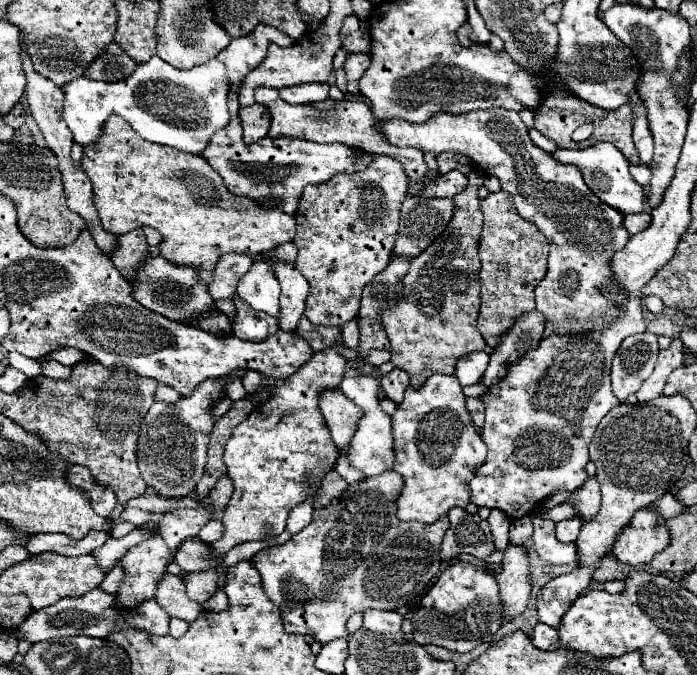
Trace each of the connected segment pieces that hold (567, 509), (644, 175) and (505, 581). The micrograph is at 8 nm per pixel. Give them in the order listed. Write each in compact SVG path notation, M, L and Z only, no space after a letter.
M563 503L563 505L557 505L557 507L549 509L549 511L543 511L543 515L545 515L547 519L551 519L551 521L563 521L563 519L575 517L577 513L573 513L573 505Z
M633 165L629 171L631 171L633 179L635 179L641 187L647 187L647 185L649 185L649 179L651 179L651 169L649 169L647 165Z
M509 543L503 551L501 573L497 575L497 583L501 589L503 609L507 613L505 621L521 615L527 607L527 599L531 593L531 571L529 571L529 555L527 545Z

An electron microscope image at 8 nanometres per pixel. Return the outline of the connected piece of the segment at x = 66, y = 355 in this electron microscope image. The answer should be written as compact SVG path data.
M59 349L59 351L53 351L53 353L45 355L45 357L39 357L37 361L49 361L49 359L55 359L55 361L59 361L59 363L63 363L63 365L73 367L75 363L83 361L85 355L83 355L81 351L77 351L77 349Z

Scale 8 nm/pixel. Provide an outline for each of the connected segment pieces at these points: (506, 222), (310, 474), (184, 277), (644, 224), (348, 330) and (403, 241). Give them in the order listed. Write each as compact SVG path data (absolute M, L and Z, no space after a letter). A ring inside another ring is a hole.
M497 191L481 199L481 213L483 213L483 231L479 237L481 311L477 319L477 329L483 335L485 343L489 347L495 347L499 343L499 335L511 329L513 321L521 313L535 309L533 289L545 277L549 243L533 227L533 223L517 215L513 199L505 191Z
M329 347L321 353L315 353L311 361L307 361L299 371L295 371L285 383L267 399L267 403L255 403L251 415L235 427L231 439L225 445L223 461L227 465L227 477L233 481L233 495L223 513L223 539L213 543L211 549L215 555L227 555L227 551L245 541L259 541L269 533L281 535L285 529L285 521L289 511L303 503L309 495L309 489L321 483L323 475L327 475L339 457L339 449L329 435L327 423L323 423L323 415L319 415L319 391L323 387L339 387L345 373L345 359L339 353L339 347Z
M161 255L145 257L145 265L137 269L137 277L131 281L131 289L133 299L139 301L143 307L177 323L191 323L193 319L207 315L215 309L213 297L209 295L205 283L199 279L199 267L171 265Z
M645 211L633 213L633 215L625 215L625 219L623 219L623 227L627 229L629 235L635 235L635 233L647 229L649 223L651 223L651 215L645 213Z
M357 317L351 319L351 323L345 323L343 325L343 339L345 339L345 345L349 349L355 349L357 351L357 345L359 345L359 325L357 325Z
M407 195L401 205L399 235L391 259L413 259L423 253L447 227L453 215L453 199L421 199Z

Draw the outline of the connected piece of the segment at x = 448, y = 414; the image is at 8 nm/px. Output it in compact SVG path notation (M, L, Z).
M433 375L423 387L407 387L403 401L391 417L395 435L395 467L405 481L397 499L401 521L435 523L453 507L467 507L471 501L469 481L487 457L487 447L465 409L465 395L453 375Z

